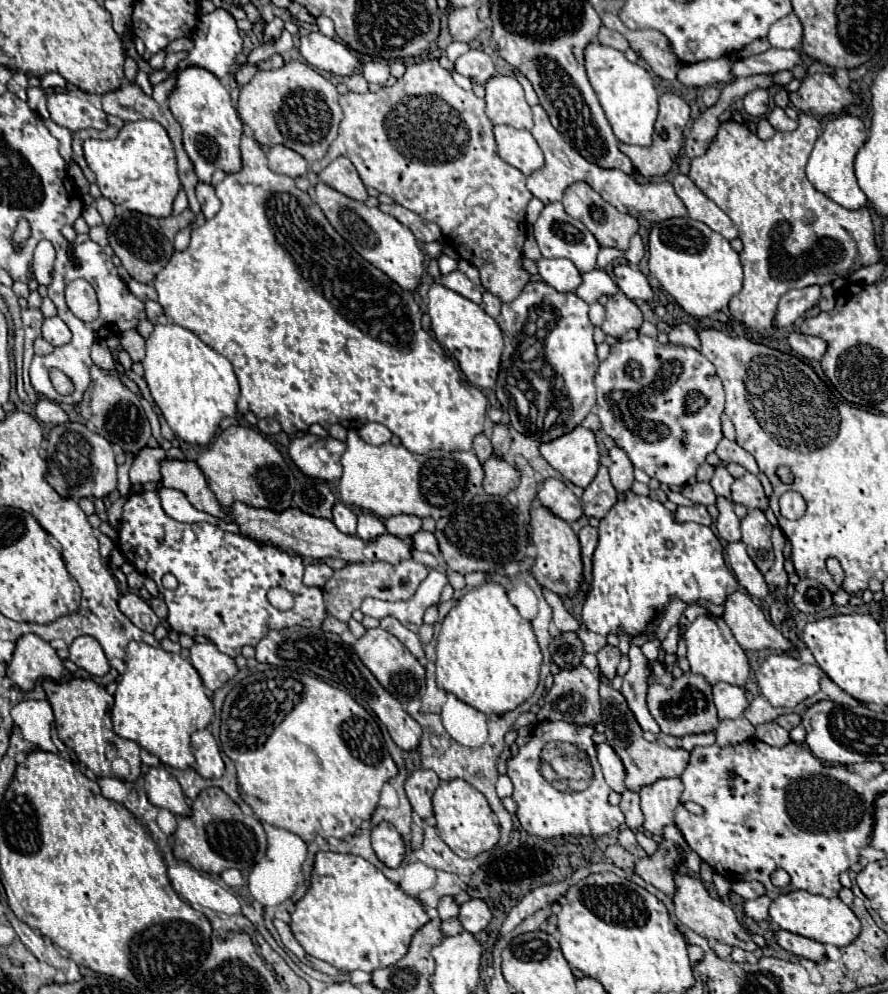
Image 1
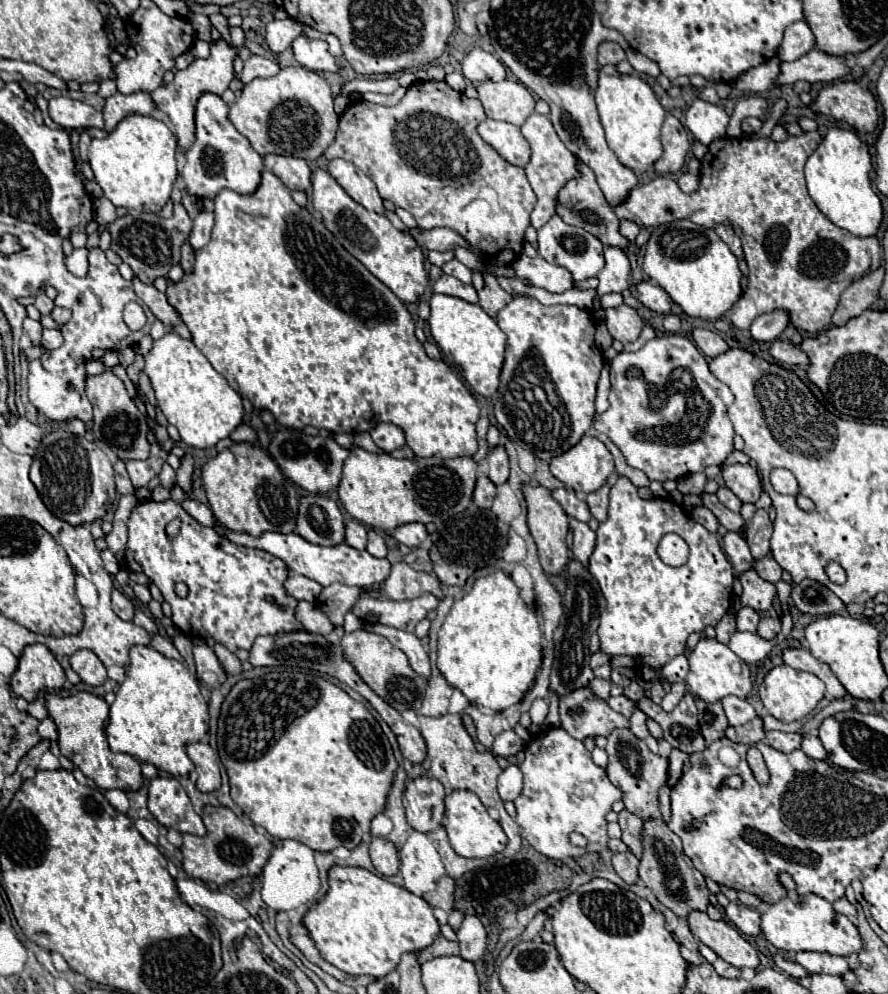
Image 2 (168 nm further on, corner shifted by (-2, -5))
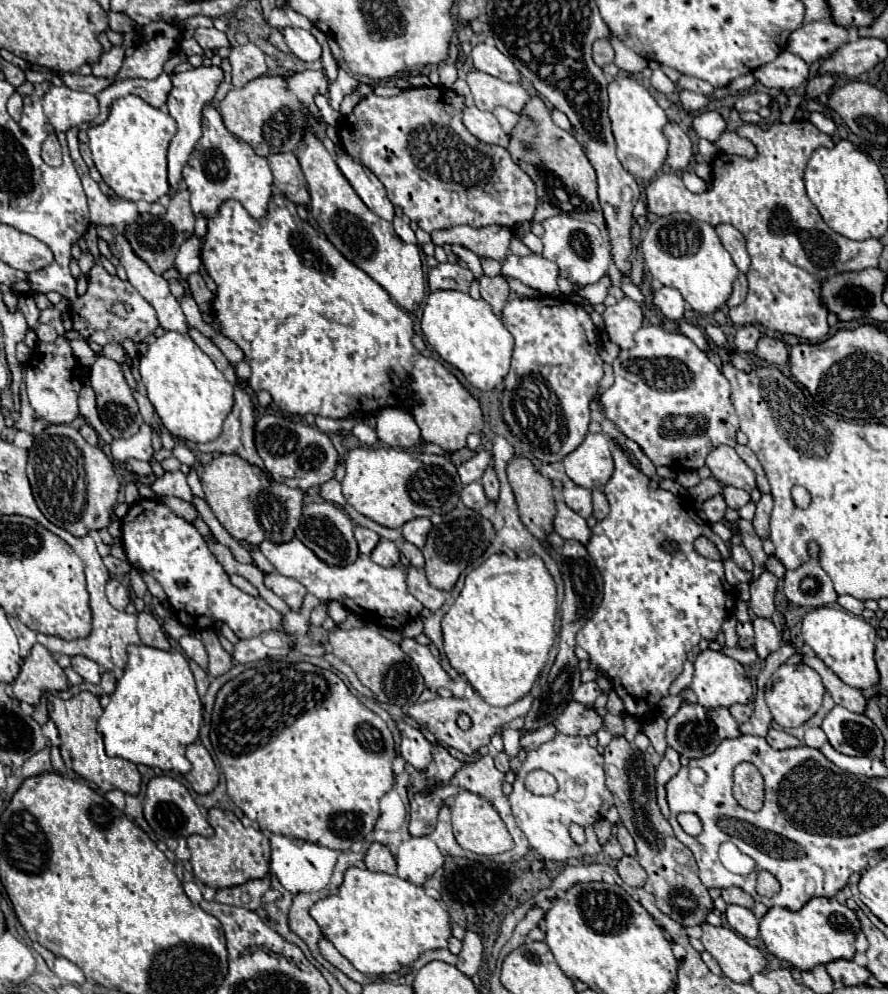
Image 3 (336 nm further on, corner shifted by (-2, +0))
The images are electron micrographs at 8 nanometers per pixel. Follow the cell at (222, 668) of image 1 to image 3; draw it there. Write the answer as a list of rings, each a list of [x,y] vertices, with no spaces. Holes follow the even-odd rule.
[[[185,635],[185,637],[179,639],[179,645],[181,645],[181,649],[185,651],[185,655],[187,655],[189,659],[193,659],[197,665],[201,665],[201,667],[205,669],[205,661],[207,661],[207,657],[205,657],[205,647],[201,645],[201,641],[199,641],[197,637]]]

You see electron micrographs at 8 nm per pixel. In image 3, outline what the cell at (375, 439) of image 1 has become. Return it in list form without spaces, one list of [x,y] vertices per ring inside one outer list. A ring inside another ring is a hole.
[[[385,407],[377,417],[377,435],[383,443],[395,449],[409,449],[421,441],[419,427],[413,415],[399,407]]]

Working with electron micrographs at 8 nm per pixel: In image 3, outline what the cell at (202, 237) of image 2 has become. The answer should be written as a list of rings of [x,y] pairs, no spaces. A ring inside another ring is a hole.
[[[193,235],[189,241],[185,241],[185,245],[181,245],[177,259],[175,259],[175,267],[179,271],[179,275],[187,281],[191,273],[199,271],[201,259],[199,259],[199,249],[201,249],[201,241]]]

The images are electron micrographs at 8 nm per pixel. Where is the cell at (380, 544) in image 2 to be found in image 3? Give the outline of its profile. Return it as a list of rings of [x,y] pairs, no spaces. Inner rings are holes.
[[[381,539],[381,545],[377,545],[371,559],[381,567],[395,567],[401,561],[401,553],[399,553],[399,549],[397,549],[397,545],[393,541]]]

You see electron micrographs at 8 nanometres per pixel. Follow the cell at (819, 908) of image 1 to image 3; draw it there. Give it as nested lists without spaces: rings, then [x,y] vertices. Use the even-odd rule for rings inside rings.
[[[815,897],[801,911],[791,913],[789,909],[771,907],[759,923],[759,937],[763,939],[769,953],[779,961],[785,961],[801,971],[811,971],[817,965],[827,965],[837,959],[853,959],[855,937],[861,931],[855,911],[837,899]]]

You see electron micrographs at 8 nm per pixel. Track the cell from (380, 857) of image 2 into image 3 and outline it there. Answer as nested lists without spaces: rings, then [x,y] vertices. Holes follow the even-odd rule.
[[[373,843],[365,855],[365,867],[369,871],[383,871],[383,873],[389,873],[389,875],[395,875],[397,873],[397,863],[395,863],[395,857],[391,855],[391,851],[381,845],[381,843]]]

